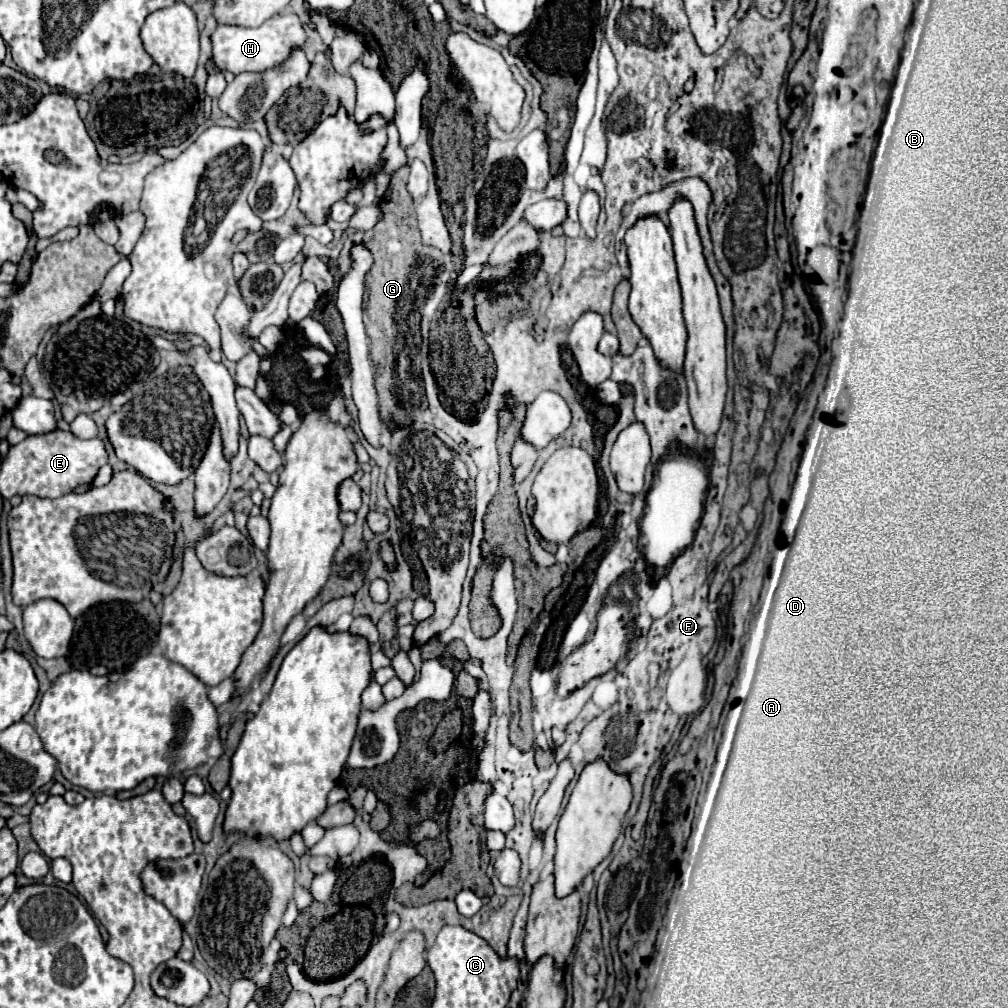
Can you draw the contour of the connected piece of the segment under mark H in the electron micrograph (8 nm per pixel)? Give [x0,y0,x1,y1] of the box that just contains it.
[210,14,308,74]

